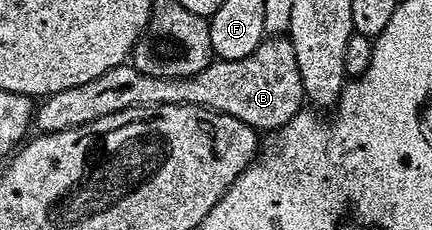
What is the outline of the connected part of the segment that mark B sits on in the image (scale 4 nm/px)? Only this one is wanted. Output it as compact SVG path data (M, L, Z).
M270 36L258 45L252 56L244 56L244 60L211 61L191 78L153 78L141 74L132 64L123 64L104 72L104 76L96 76L96 80L88 80L88 84L43 97L36 110L36 126L39 131L51 134L133 106L160 104L203 106L236 116L236 120L244 120L244 124L259 132L278 130L304 106L296 48L292 48L289 37Z

